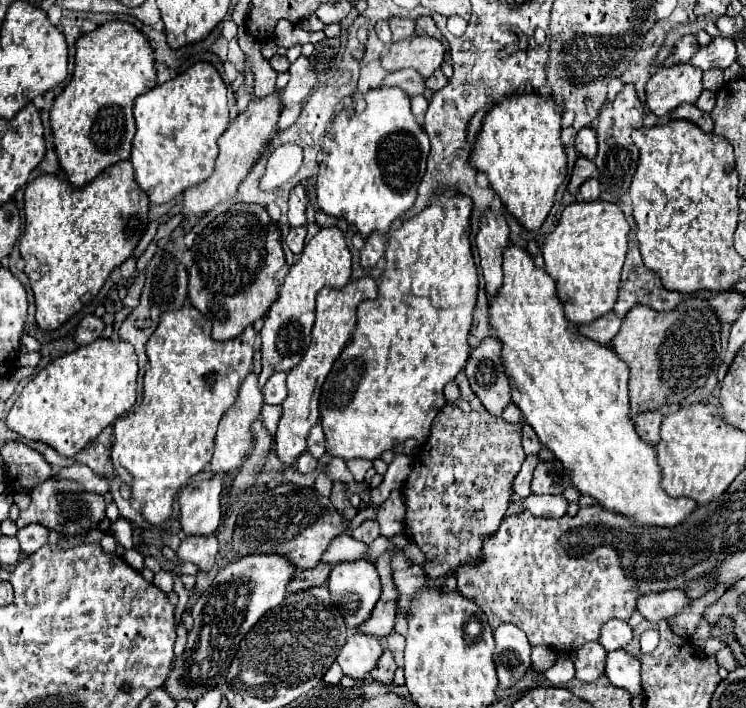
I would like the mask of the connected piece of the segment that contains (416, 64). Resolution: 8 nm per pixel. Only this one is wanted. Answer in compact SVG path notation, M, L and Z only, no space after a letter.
M412 36L400 42L394 42L388 54L382 58L382 68L386 72L396 72L404 68L414 68L424 76L430 76L440 68L444 60L442 42L428 36Z

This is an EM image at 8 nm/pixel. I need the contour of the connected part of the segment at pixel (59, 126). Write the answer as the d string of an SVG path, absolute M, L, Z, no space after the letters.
M108 22L94 32L82 34L76 42L76 62L74 74L64 92L54 100L50 110L50 124L54 134L54 150L58 154L60 166L74 188L90 184L108 166L128 160L132 138L136 134L136 124L132 118L134 100L156 86L154 52L142 32L138 32L128 22Z

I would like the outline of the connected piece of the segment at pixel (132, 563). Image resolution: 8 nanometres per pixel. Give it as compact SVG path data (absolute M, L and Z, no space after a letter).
M136 548L126 550L126 552L122 554L122 558L124 558L124 562L126 562L130 568L134 568L134 570L138 570L138 572L144 568L144 556L142 556Z

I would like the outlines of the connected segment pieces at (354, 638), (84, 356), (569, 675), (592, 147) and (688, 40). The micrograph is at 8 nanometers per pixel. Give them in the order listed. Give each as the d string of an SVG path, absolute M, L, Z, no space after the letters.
M352 634L342 646L336 662L342 672L354 680L366 680L382 654L382 642L374 636Z
M98 338L40 370L10 408L6 426L26 440L44 442L64 458L72 458L108 424L134 406L136 378L138 364L134 348L124 340L112 342Z
M558 658L556 664L544 672L544 676L554 686L562 686L562 684L566 684L566 682L570 682L574 678L574 664L572 664L570 658Z
M592 126L582 128L582 130L576 134L574 144L576 144L576 150L578 150L582 156L594 160L598 144L596 144L596 134L594 134L594 128L592 128Z
M682 36L678 38L678 42L674 44L674 50L672 50L672 58L676 62L690 62L690 58L694 56L694 52L698 50L698 42L694 36Z

